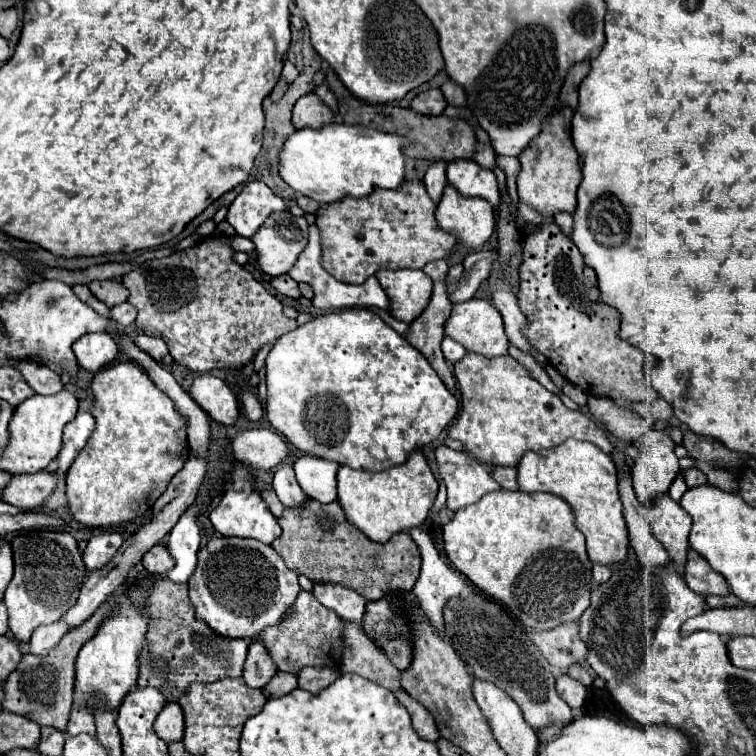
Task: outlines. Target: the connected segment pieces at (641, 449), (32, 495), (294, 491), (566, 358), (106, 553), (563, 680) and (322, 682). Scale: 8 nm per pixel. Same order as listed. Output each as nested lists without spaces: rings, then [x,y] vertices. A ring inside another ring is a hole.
[[[650,430],[648,434],[634,440],[638,458],[632,466],[632,482],[638,500],[648,506],[652,500],[668,492],[672,480],[678,476],[678,456],[674,454],[674,442],[664,430]]]
[[[36,472],[36,474],[20,474],[12,476],[10,484],[2,490],[4,502],[18,506],[22,510],[40,510],[52,490],[58,486],[56,472]]]
[[[282,464],[278,470],[276,470],[276,474],[274,474],[274,490],[276,490],[276,494],[278,494],[278,498],[280,498],[280,502],[284,504],[284,506],[292,506],[292,508],[296,508],[296,506],[300,506],[304,500],[306,500],[306,494],[302,492],[302,488],[298,486],[298,482],[296,482],[296,478],[294,478],[294,468],[292,468],[292,464]]]
[[[554,222],[540,224],[538,232],[524,238],[524,262],[520,266],[520,280],[518,306],[528,320],[524,334],[568,382],[580,386],[586,394],[600,398],[622,398],[628,402],[654,402],[658,398],[656,390],[652,390],[650,386],[648,374],[644,372],[646,354],[618,336],[620,312],[600,302],[600,290],[594,270],[584,264],[584,256],[576,248],[576,244],[568,236],[564,236]]]
[[[104,532],[104,534],[94,536],[88,542],[88,546],[84,550],[84,556],[82,556],[86,568],[88,570],[102,568],[116,554],[120,544],[122,544],[122,536],[118,532]]]
[[[560,676],[556,680],[556,690],[560,694],[560,698],[564,698],[564,702],[572,708],[572,710],[580,710],[582,704],[584,704],[584,698],[586,698],[586,688],[570,678],[570,676]]]
[[[306,666],[298,674],[300,688],[304,688],[308,692],[320,692],[328,684],[332,684],[336,678],[338,678],[338,670],[332,670],[332,668],[312,668],[312,666]]]

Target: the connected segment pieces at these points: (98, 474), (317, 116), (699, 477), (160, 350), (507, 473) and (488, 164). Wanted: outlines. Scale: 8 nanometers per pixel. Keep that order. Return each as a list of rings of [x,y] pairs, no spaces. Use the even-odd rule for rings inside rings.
[[[120,362],[98,372],[98,376],[92,380],[92,392],[94,406],[90,412],[96,418],[96,430],[66,472],[66,496],[70,514],[76,522],[92,528],[108,528],[142,516],[150,508],[152,492],[156,502],[156,498],[166,490],[168,482],[182,470],[190,452],[186,440],[186,422],[176,412],[172,400],[152,384],[140,366]]]
[[[306,94],[302,96],[292,112],[292,124],[300,128],[322,128],[334,120],[334,114],[330,112],[328,106],[320,102],[316,94]]]
[[[690,468],[690,470],[686,470],[686,472],[682,472],[684,474],[684,480],[686,480],[686,484],[690,486],[690,488],[696,488],[696,486],[704,486],[708,480],[706,480],[706,474],[704,472],[700,472],[698,468]]]
[[[138,334],[134,338],[134,344],[140,350],[144,350],[146,354],[150,354],[158,364],[162,364],[162,366],[170,366],[172,364],[172,356],[168,354],[168,348],[166,348],[164,340],[154,338],[154,336],[146,336],[146,334]]]
[[[496,466],[492,476],[494,480],[504,488],[504,490],[518,490],[518,482],[516,482],[516,468],[510,466]]]
[[[478,144],[478,152],[476,152],[476,158],[474,162],[480,166],[480,168],[486,168],[486,170],[494,170],[496,168],[496,162],[494,162],[496,154],[490,146],[484,146],[484,144]]]

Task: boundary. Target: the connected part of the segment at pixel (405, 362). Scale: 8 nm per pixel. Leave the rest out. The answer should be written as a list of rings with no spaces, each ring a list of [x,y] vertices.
[[[362,308],[324,314],[282,334],[266,358],[266,388],[266,416],[276,432],[292,446],[306,454],[370,472],[404,464],[416,446],[436,440],[458,412],[458,400],[450,394],[428,360],[378,314]]]

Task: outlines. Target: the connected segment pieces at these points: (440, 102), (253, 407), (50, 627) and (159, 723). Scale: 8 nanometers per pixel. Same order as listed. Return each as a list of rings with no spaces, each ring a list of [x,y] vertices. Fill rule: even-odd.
[[[426,90],[412,100],[412,110],[424,116],[440,116],[446,108],[446,100],[440,90]]]
[[[244,392],[242,396],[242,404],[244,404],[244,412],[246,412],[246,418],[248,420],[260,420],[262,418],[262,406],[260,406],[260,400],[256,396],[252,396],[250,392]]]
[[[58,620],[58,622],[52,622],[52,624],[46,624],[46,626],[40,626],[32,638],[30,638],[30,652],[32,654],[40,654],[40,656],[46,656],[62,638],[64,634],[68,634],[72,628],[66,626],[64,620]]]
[[[170,702],[162,708],[162,712],[158,714],[156,722],[154,722],[156,734],[172,744],[172,742],[180,742],[182,734],[184,734],[184,716],[182,716],[182,708],[176,706],[176,702]]]

